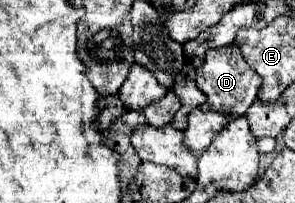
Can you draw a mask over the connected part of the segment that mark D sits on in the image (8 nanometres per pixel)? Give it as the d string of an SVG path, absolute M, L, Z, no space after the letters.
M228 45L228 47L220 47L220 49L210 49L206 53L202 67L196 71L196 83L208 97L206 103L202 103L198 109L224 113L224 115L228 115L230 121L234 121L236 117L242 117L246 113L246 109L252 105L252 101L256 99L256 93L260 87L260 77L248 67L248 63L240 55L238 47Z

